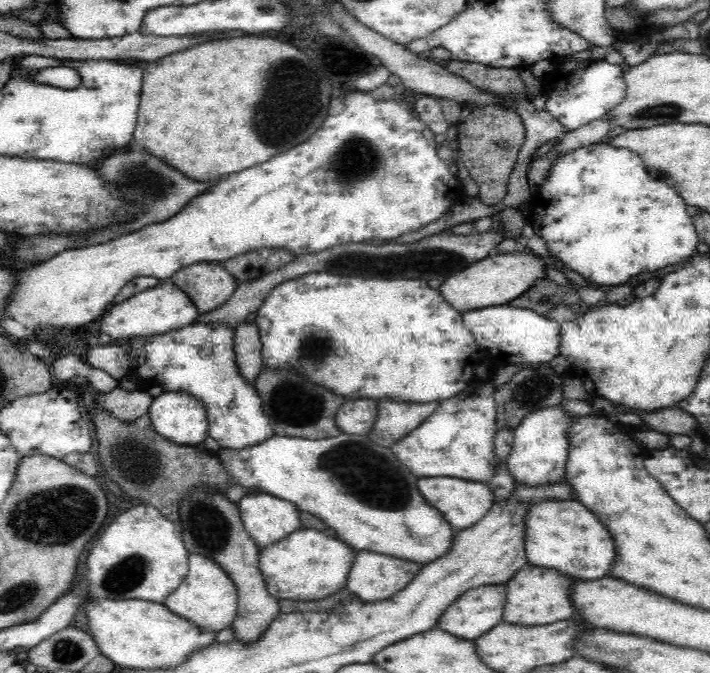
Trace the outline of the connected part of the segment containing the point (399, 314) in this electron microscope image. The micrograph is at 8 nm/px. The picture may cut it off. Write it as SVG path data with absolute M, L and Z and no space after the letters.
M310 272L276 286L258 310L256 322L266 368L292 368L310 382L320 378L326 388L346 398L432 402L450 400L474 382L474 366L484 350L462 322L462 312L444 300L426 282L344 278L338 274Z

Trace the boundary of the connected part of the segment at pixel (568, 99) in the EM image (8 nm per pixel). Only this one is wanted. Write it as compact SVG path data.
M556 60L554 70L544 78L542 88L548 94L546 112L570 132L604 118L604 112L624 98L622 68L606 60Z

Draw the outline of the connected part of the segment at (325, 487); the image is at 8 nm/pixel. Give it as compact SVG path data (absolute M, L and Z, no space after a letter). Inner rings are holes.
M338 434L328 440L308 440L296 436L270 436L254 446L246 448L220 448L216 452L218 462L230 476L226 496L232 502L240 502L244 496L250 496L252 490L258 490L268 496L282 498L298 506L300 512L310 512L324 520L336 534L350 542L356 550L374 550L376 554L396 556L404 560L418 562L420 566L434 562L438 556L444 556L450 550L450 542L456 534L440 514L432 506L420 498L416 490L416 476L410 470L404 470L396 458L392 458L392 450L376 446L366 436L360 434Z

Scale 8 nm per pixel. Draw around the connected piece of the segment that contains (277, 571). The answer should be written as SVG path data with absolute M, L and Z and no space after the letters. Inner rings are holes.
M296 530L286 538L264 546L258 554L258 568L270 596L278 600L322 600L342 590L352 568L352 548L318 530Z

